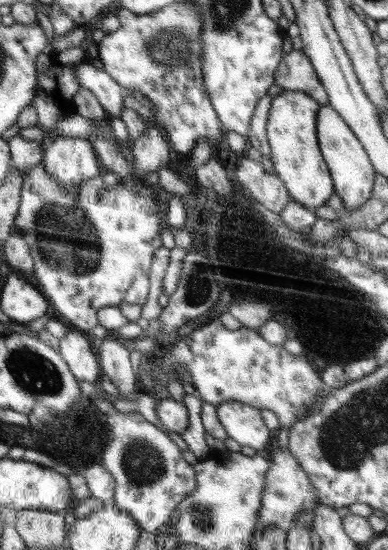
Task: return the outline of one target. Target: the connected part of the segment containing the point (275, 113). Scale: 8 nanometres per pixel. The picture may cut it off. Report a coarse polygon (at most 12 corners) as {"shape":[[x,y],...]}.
{"shape":[[282,91],[266,122],[273,174],[293,201],[327,205],[321,106]]}

